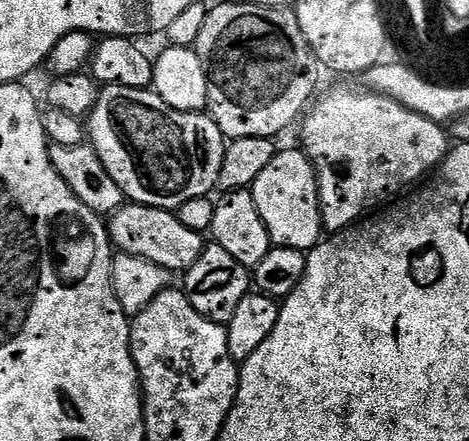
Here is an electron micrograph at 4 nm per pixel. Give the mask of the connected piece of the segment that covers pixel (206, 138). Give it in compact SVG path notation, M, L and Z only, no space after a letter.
M105 83L99 89L96 105L86 117L86 140L104 163L106 174L110 174L110 178L133 204L178 210L194 198L202 198L217 191L218 174L222 174L222 158L226 147L222 130L218 130L211 116L204 112L174 110L148 88Z

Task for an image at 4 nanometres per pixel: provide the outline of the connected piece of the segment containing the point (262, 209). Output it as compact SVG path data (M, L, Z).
M303 150L277 151L270 166L266 166L262 174L258 174L250 191L258 206L258 214L262 214L262 222L266 222L266 230L275 247L293 248L307 254L320 243L322 221L318 182L316 172L312 169L312 164Z

